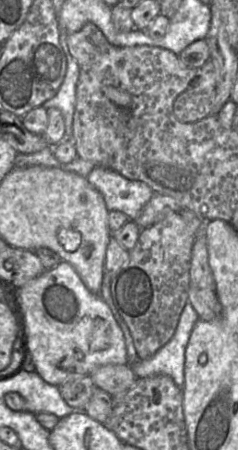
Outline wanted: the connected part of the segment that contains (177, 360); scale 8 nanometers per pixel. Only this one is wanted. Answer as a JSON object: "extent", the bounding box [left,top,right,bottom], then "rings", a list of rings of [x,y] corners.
{"extent":[129,302,199,388],"rings":[[[187,302],[180,315],[172,338],[152,357],[139,359],[129,365],[138,378],[166,375],[182,388],[185,383],[185,351],[195,323],[199,316],[190,302]]]}

